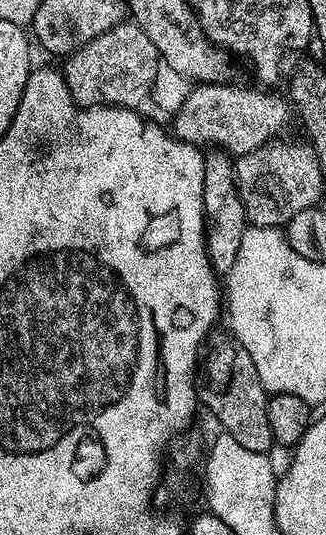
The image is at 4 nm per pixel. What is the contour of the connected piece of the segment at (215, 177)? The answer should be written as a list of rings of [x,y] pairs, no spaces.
[[[216,148],[205,154],[201,193],[205,213],[205,251],[218,276],[229,275],[232,266],[235,265],[235,255],[239,253],[239,244],[243,240],[243,232],[247,225],[243,200],[237,191],[234,165],[234,159],[230,155]]]

